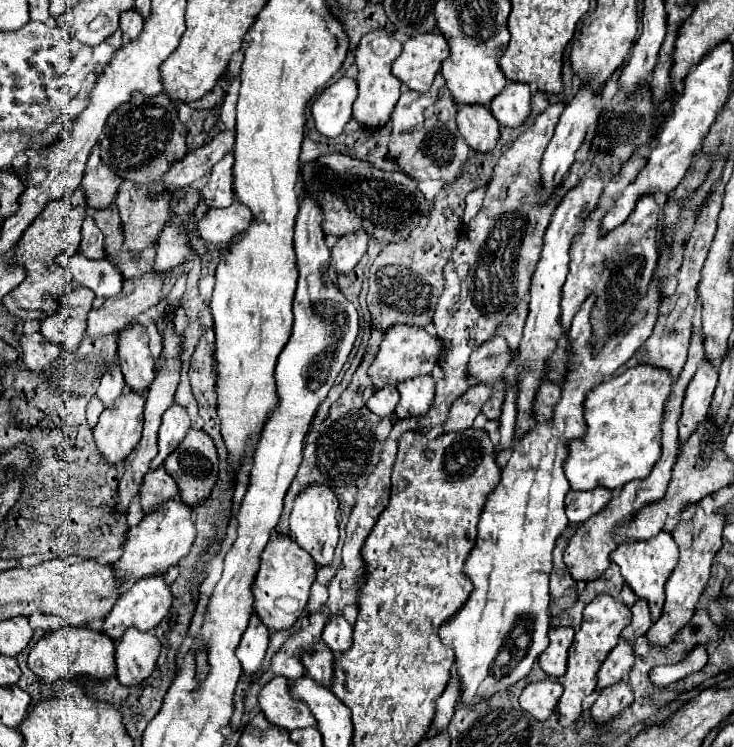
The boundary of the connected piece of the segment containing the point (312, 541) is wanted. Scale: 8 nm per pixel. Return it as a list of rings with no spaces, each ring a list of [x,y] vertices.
[[[314,485],[306,491],[302,491],[302,495],[298,495],[292,515],[290,515],[290,537],[294,535],[294,541],[312,555],[312,559],[316,561],[318,567],[326,567],[332,563],[334,559],[334,549],[338,543],[338,499],[334,495],[334,491],[326,485]]]

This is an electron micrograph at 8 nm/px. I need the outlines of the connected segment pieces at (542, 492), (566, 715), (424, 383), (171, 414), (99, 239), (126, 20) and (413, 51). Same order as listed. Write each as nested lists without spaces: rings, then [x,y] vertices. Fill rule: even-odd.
[[[650,283],[648,295],[638,303],[634,315],[630,315],[624,331],[614,335],[614,339],[606,341],[602,351],[592,355],[590,351],[590,307],[594,305],[594,297],[588,297],[582,309],[576,313],[566,339],[570,341],[570,369],[566,375],[566,383],[562,385],[562,399],[556,405],[554,421],[550,425],[538,423],[534,431],[526,433],[518,445],[506,467],[502,469],[502,477],[494,491],[488,493],[486,505],[480,513],[478,521],[478,537],[476,543],[464,563],[464,575],[472,581],[474,589],[468,601],[458,609],[454,617],[440,625],[438,635],[444,645],[452,647],[456,653],[456,675],[462,685],[462,703],[464,705],[478,705],[480,701],[490,699],[498,691],[508,691],[520,679],[526,679],[532,671],[534,661],[540,653],[548,647],[548,583],[552,573],[552,551],[556,547],[558,537],[568,527],[568,519],[564,513],[564,497],[570,491],[570,483],[564,475],[564,461],[568,457],[568,443],[572,439],[582,439],[586,435],[586,421],[584,421],[584,403],[586,395],[592,391],[594,385],[602,383],[605,378],[613,376],[642,345],[642,341],[652,333],[656,311],[660,303],[660,283]]]
[[[596,595],[594,601],[584,609],[584,619],[580,629],[574,635],[574,643],[568,651],[568,671],[562,677],[562,687],[564,687],[564,695],[560,697],[558,703],[558,717],[560,717],[560,725],[568,727],[572,725],[578,715],[582,713],[582,701],[584,697],[592,695],[596,691],[596,683],[598,683],[598,671],[606,659],[606,655],[616,647],[622,629],[630,623],[632,615],[630,615],[630,607],[626,607],[622,601],[610,597],[610,595]]]
[[[430,375],[422,379],[410,379],[398,385],[400,403],[396,407],[396,415],[400,419],[426,415],[434,403],[434,381]]]
[[[178,403],[170,405],[166,409],[166,413],[162,415],[162,425],[158,431],[158,449],[160,451],[154,457],[154,461],[150,463],[150,469],[156,469],[162,465],[166,455],[170,455],[170,451],[174,451],[174,447],[178,447],[178,443],[184,439],[188,429],[190,429],[188,409]]]
[[[90,215],[86,217],[86,223],[82,225],[80,251],[82,251],[82,255],[86,255],[90,259],[102,259],[102,257],[106,257],[106,253],[104,253],[104,235],[94,225],[94,219]]]
[[[128,11],[120,19],[120,29],[122,29],[122,33],[124,33],[126,39],[138,37],[138,33],[142,33],[142,27],[144,27],[144,19],[136,11]]]
[[[440,33],[416,35],[404,43],[402,55],[392,63],[392,73],[414,91],[428,91],[442,61],[448,57],[448,43]]]

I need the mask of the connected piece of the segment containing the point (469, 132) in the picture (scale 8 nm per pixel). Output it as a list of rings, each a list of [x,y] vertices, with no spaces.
[[[458,107],[458,131],[478,153],[490,153],[500,141],[500,125],[488,107]]]

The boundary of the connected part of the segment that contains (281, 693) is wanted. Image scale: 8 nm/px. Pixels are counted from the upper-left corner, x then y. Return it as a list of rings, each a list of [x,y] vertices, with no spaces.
[[[274,677],[272,681],[268,681],[260,691],[258,701],[266,719],[282,729],[294,731],[302,727],[316,727],[318,723],[314,715],[310,715],[310,707],[290,695],[288,679]]]

